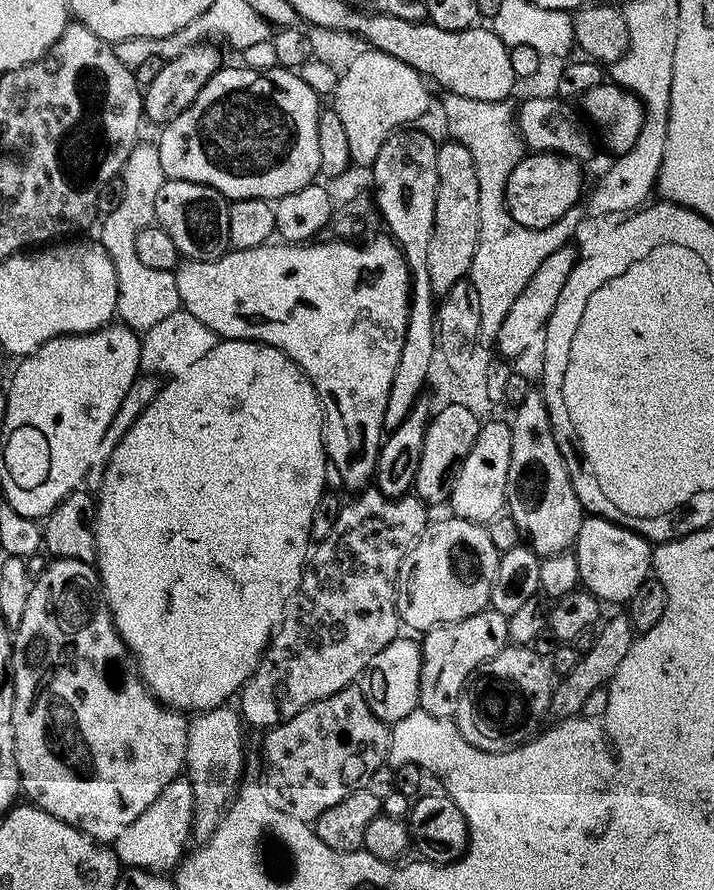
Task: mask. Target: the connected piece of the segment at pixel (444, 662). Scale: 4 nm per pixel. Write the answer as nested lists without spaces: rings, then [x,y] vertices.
[[[479,612],[462,622],[444,624],[440,628],[434,628],[423,637],[424,661],[422,662],[422,682],[420,683],[420,707],[419,711],[430,714],[434,718],[452,720],[458,710],[458,702],[462,702],[462,694],[478,666],[498,658],[508,647],[508,617],[501,612]]]

